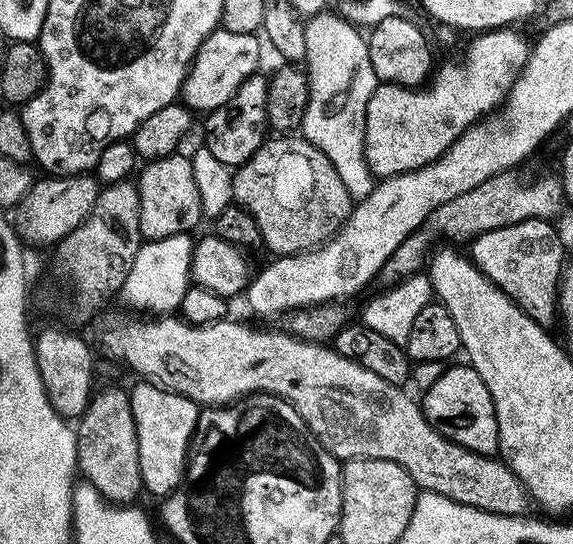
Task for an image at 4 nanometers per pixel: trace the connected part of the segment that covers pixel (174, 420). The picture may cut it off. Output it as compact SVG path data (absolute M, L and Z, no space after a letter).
M136 382L130 388L130 406L138 434L138 466L142 466L143 491L157 498L169 496L184 483L188 450L201 409L182 394L167 392L160 385L147 382Z

